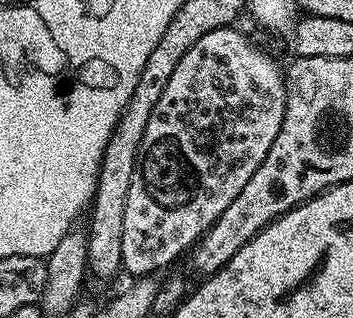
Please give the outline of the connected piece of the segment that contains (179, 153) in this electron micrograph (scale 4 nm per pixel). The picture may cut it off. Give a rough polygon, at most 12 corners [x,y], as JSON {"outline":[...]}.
{"outline":[[236,27],[138,147],[123,272],[159,274],[274,147],[286,73]]}

